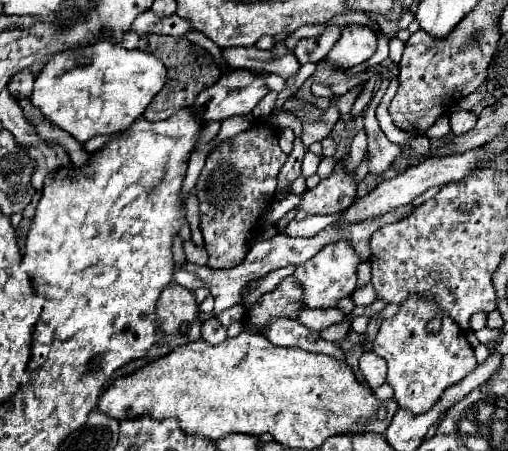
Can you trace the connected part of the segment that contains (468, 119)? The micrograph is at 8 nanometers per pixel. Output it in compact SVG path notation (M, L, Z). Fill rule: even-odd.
M459 110L459 112L453 112L449 116L449 122L451 122L451 130L455 136L461 136L469 130L475 128L475 122L477 122L477 116L473 112L465 112L465 110Z

